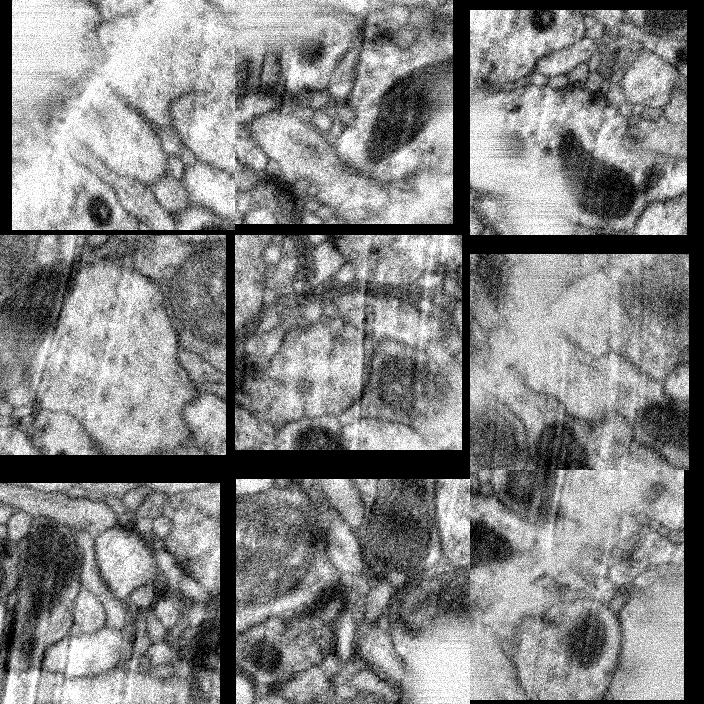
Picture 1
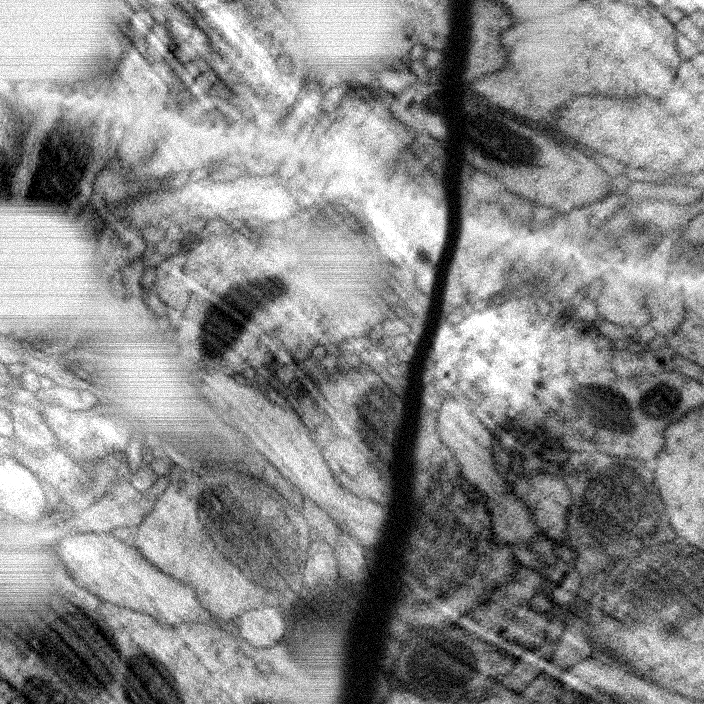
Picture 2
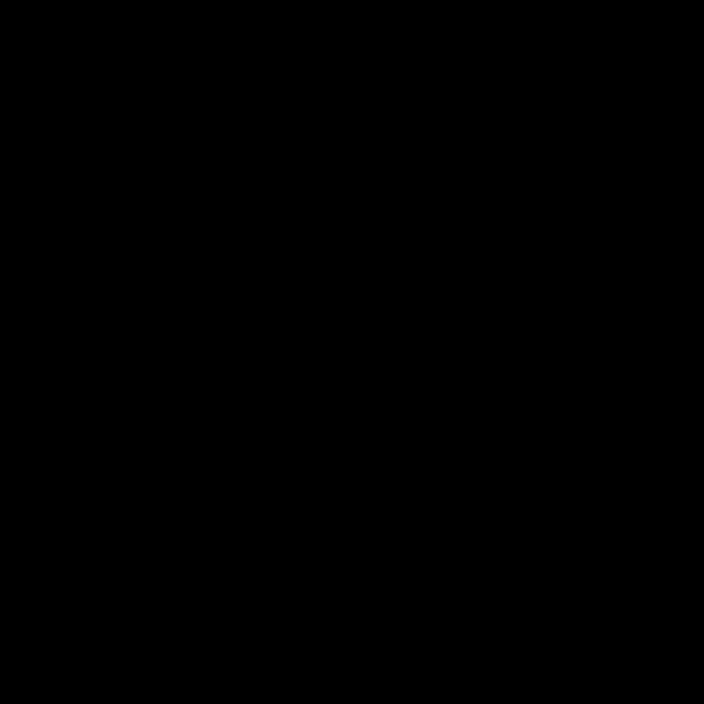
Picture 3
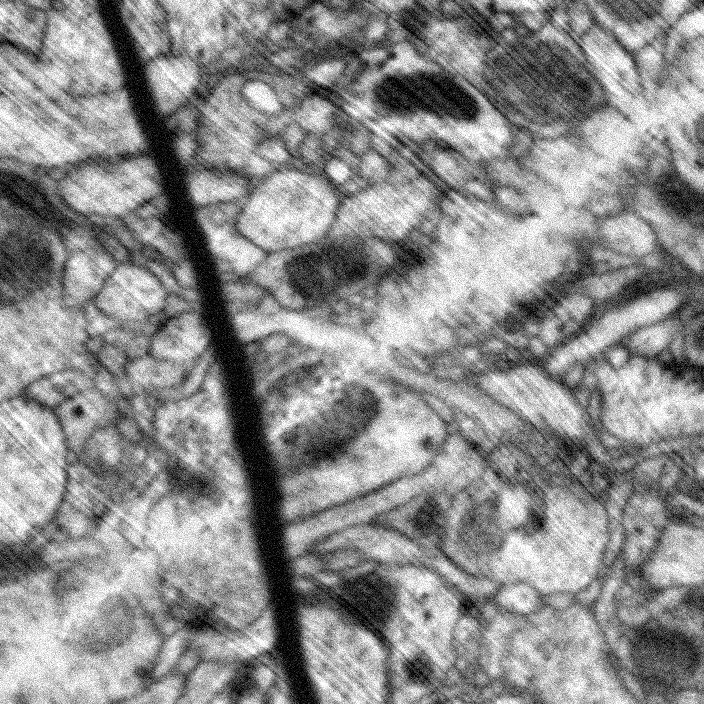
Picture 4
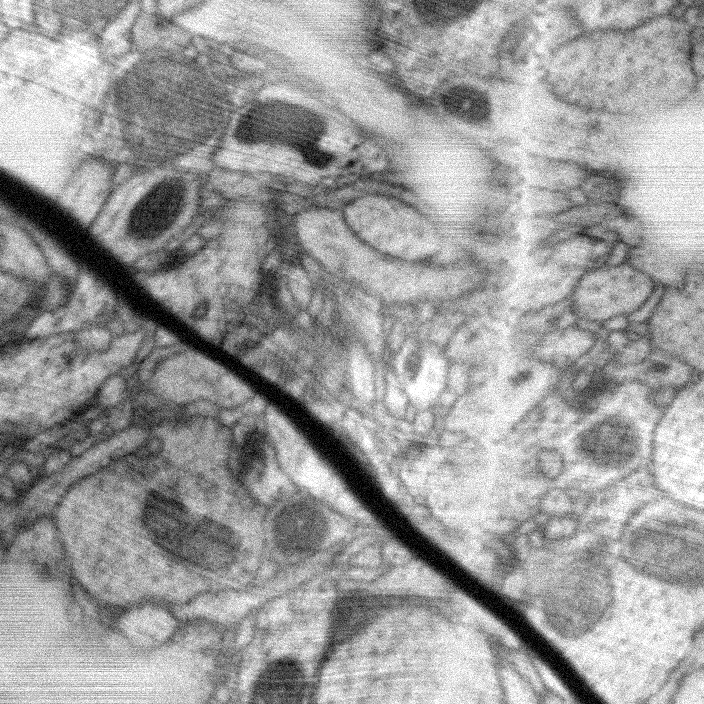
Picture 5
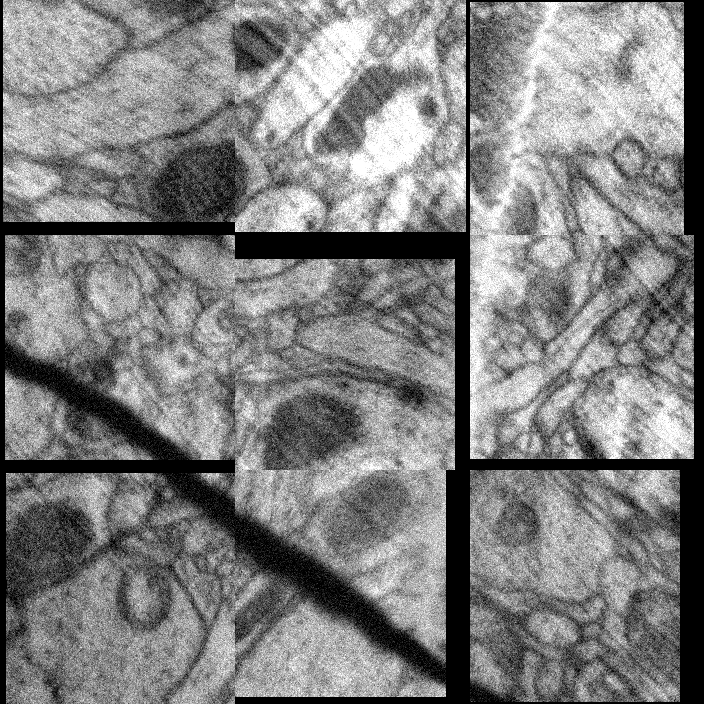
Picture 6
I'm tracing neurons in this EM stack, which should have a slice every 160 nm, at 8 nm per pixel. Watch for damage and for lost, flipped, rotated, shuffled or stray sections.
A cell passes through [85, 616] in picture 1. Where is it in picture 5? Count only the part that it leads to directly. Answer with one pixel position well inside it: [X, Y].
[141, 215]

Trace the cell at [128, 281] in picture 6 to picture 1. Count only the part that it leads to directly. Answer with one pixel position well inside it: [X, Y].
[648, 82]

